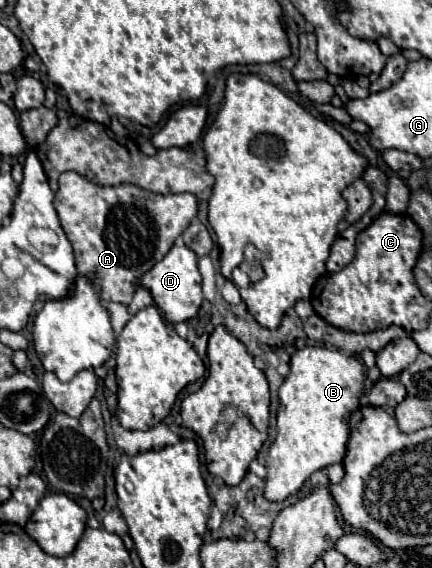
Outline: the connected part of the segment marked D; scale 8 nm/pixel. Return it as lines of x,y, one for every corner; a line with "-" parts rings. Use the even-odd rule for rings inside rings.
173,246
163,260
159,260
149,272
145,272
137,286
147,288
157,304
157,308
165,314
165,320
171,324
187,322
197,316
197,310
203,302
201,292
201,274
197,270
197,256
187,246

